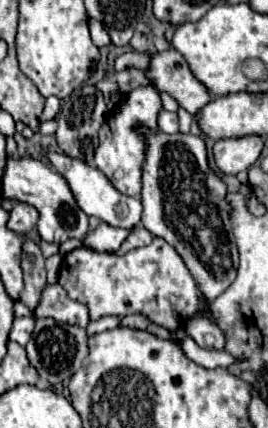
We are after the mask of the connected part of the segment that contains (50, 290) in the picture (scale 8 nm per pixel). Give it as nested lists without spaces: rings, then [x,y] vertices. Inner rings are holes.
[[[58,283],[56,285],[46,285],[42,289],[40,303],[32,311],[32,315],[36,319],[52,317],[56,321],[72,323],[72,325],[78,325],[78,327],[86,327],[88,321],[90,321],[90,317],[86,313],[86,307],[82,303],[66,297],[66,291]]]

